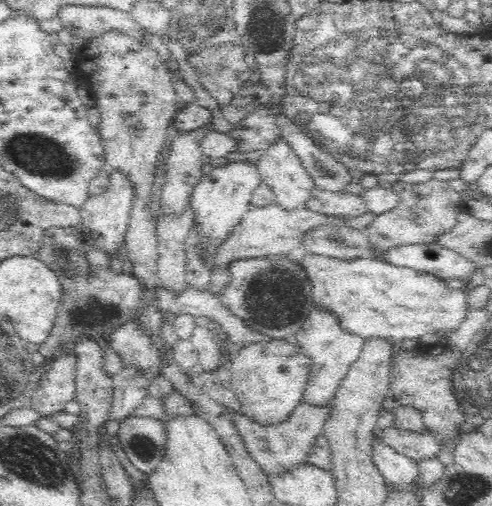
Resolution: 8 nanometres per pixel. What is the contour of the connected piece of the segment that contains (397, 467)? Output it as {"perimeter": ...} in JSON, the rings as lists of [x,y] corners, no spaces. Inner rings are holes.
{"perimeter":[[[378,429],[373,432],[372,444],[370,445],[372,445],[372,461],[384,475],[389,490],[410,488],[408,484],[414,482],[419,474],[416,461],[386,444],[383,438],[379,437]]]}

